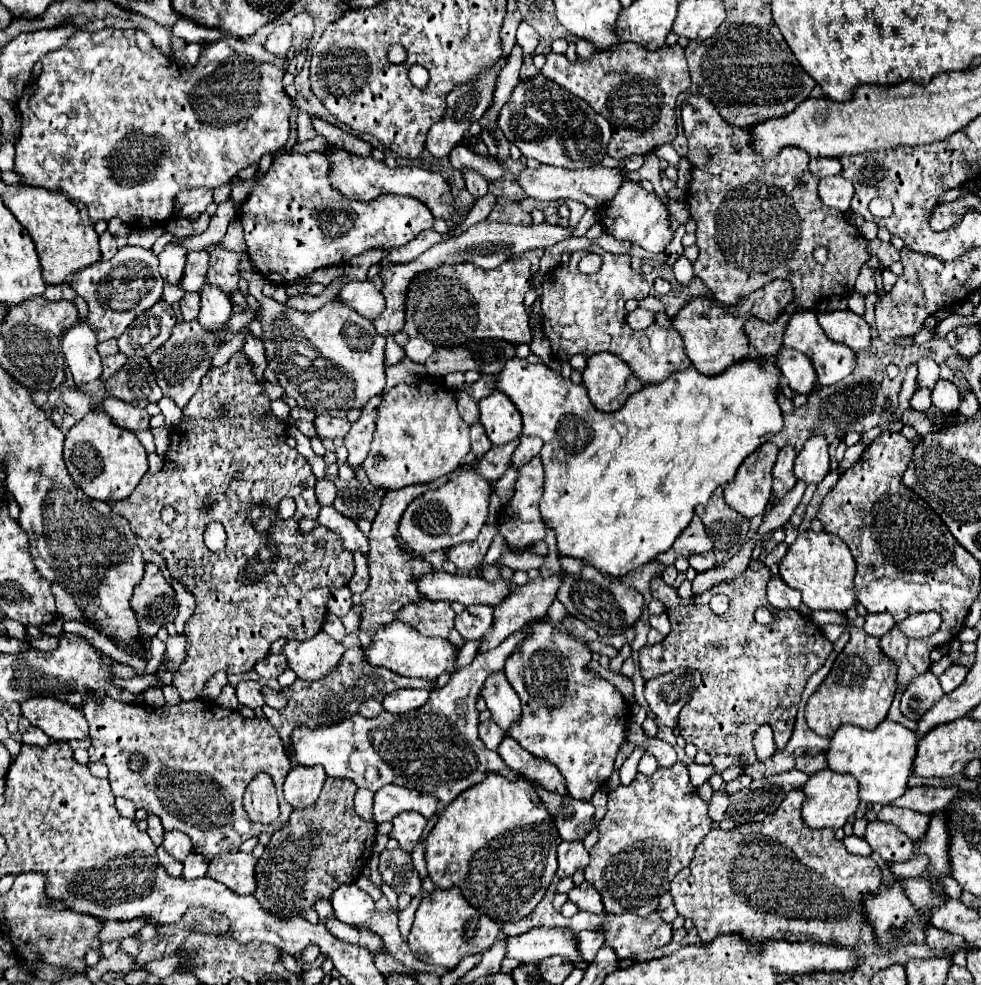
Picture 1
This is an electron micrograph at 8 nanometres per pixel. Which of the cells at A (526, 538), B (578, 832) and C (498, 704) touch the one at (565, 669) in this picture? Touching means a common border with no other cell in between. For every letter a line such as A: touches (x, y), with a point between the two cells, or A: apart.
A: apart
B: touches (578, 799)
C: touches (519, 699)

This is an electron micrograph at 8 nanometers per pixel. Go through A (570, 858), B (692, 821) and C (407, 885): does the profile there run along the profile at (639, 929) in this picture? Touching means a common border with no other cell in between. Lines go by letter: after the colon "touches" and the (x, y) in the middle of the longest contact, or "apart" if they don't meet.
A: apart
B: touches (631, 913)
C: apart

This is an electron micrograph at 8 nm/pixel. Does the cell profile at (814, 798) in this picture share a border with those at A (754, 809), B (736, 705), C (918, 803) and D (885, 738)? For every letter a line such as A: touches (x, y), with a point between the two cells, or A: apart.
A: touches (806, 783)
B: apart
C: apart
D: touches (848, 773)

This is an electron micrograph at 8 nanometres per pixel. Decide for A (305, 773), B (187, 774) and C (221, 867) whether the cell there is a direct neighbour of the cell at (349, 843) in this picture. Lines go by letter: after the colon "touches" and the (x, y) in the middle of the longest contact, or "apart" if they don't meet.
A: touches (316, 799)
B: touches (285, 824)
C: touches (254, 877)

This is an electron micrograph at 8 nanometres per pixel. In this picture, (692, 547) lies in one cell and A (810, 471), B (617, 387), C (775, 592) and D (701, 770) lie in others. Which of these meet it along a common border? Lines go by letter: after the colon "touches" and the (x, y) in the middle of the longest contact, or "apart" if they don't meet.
A: apart
B: apart
C: apart
D: apart

